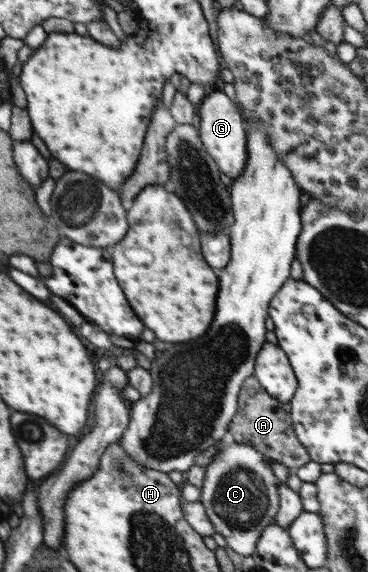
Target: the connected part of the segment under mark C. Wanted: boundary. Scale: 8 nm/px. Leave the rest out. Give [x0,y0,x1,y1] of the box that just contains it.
[200,439,280,556]

